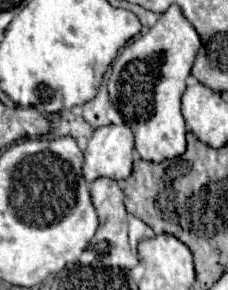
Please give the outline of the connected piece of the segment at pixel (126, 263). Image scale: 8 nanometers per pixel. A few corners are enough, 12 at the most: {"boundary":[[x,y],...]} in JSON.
{"boundary":[[116,180],[92,182],[100,220],[92,248],[106,266],[132,270],[124,192]]}

